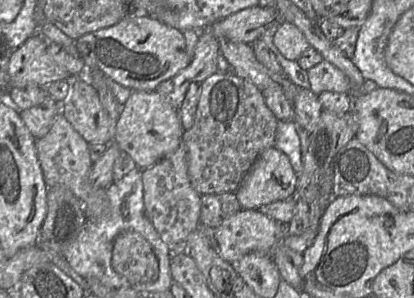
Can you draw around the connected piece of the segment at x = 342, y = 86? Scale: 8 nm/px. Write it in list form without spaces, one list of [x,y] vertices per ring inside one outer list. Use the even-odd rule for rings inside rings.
[[[322,60],[307,72],[309,89],[317,95],[323,92],[353,93],[347,75],[326,60]]]

